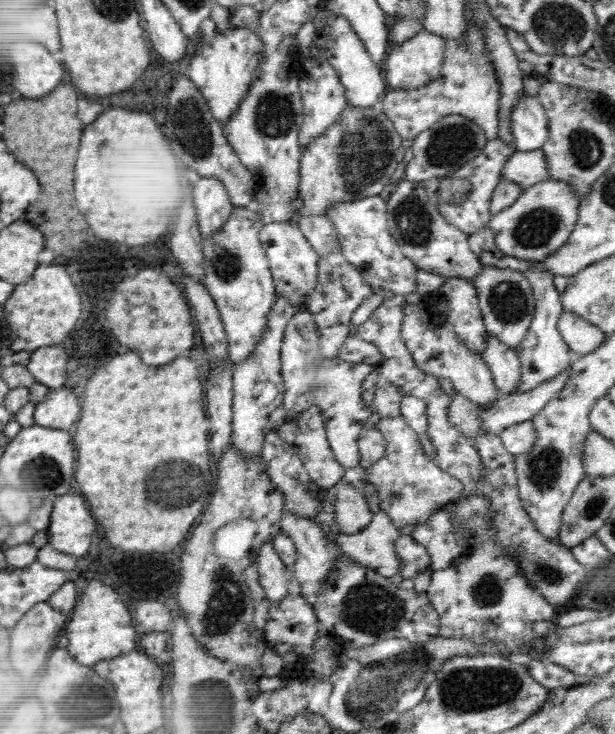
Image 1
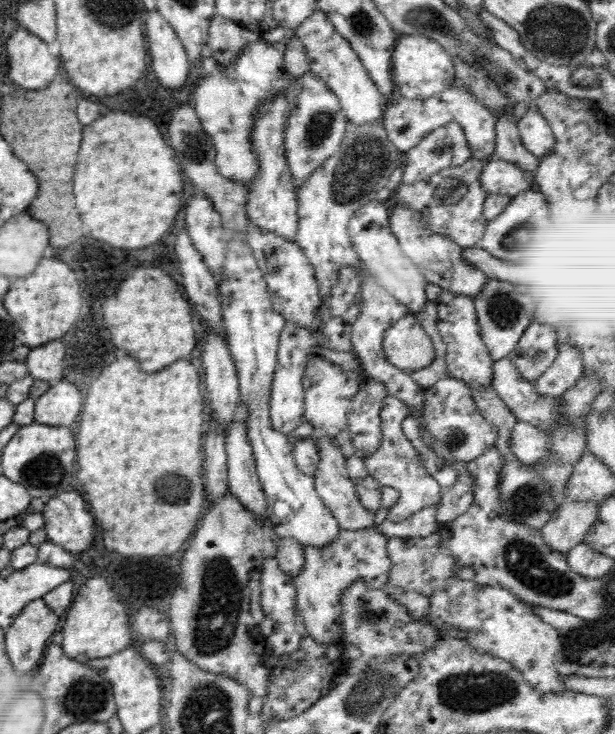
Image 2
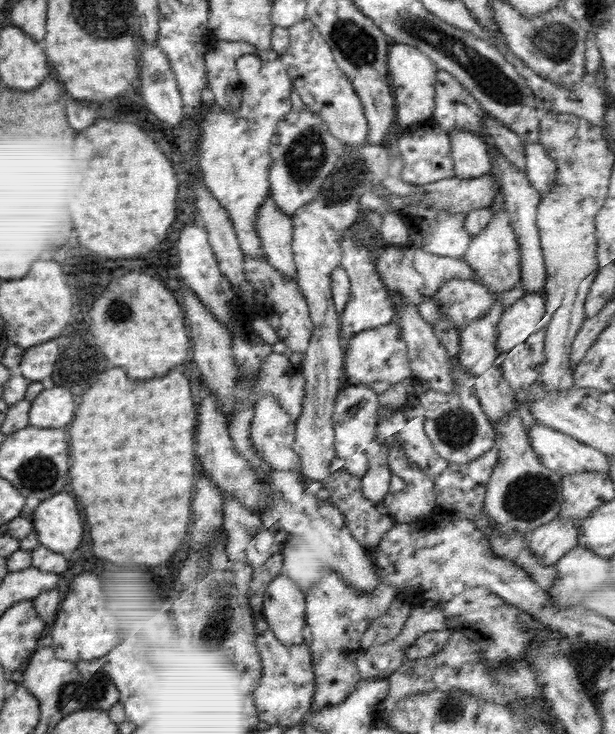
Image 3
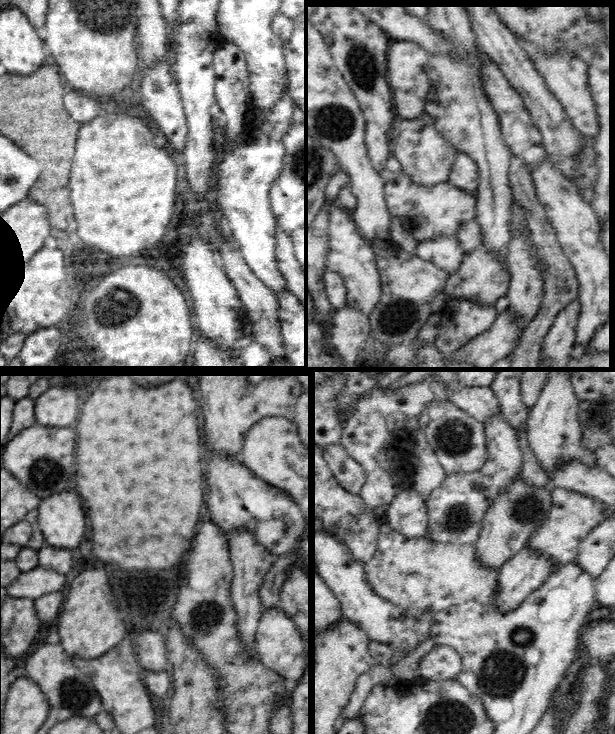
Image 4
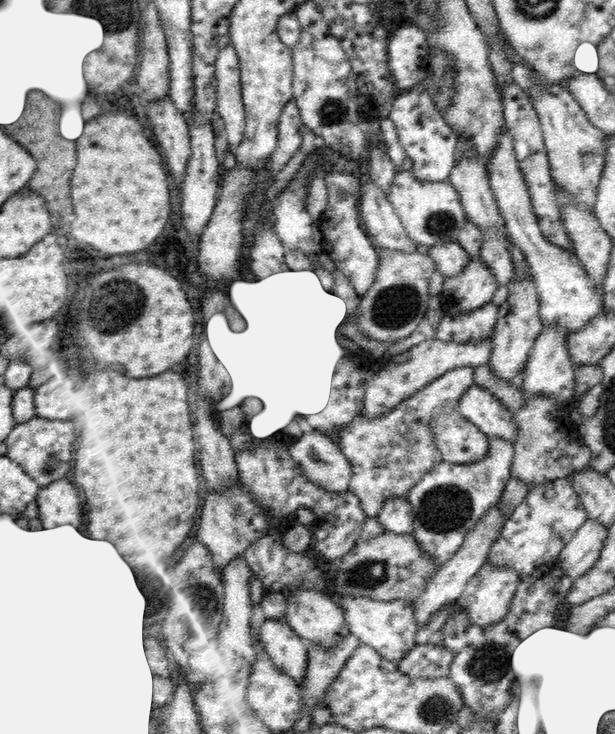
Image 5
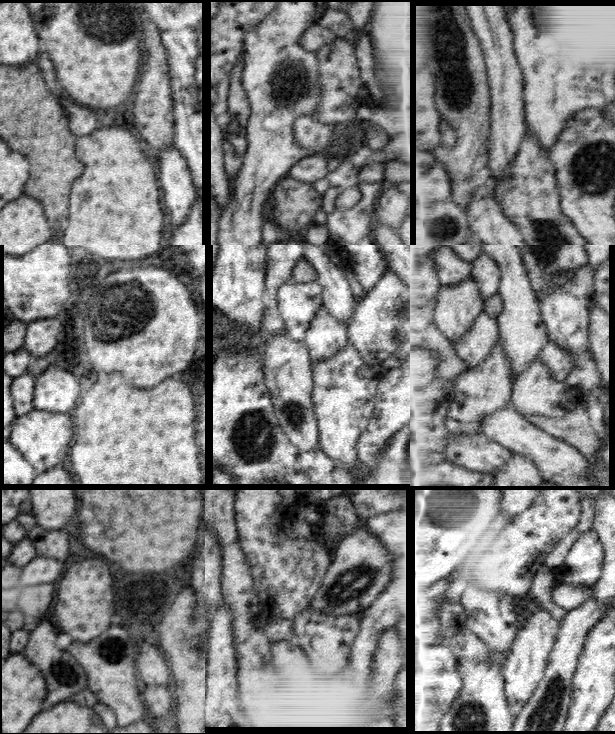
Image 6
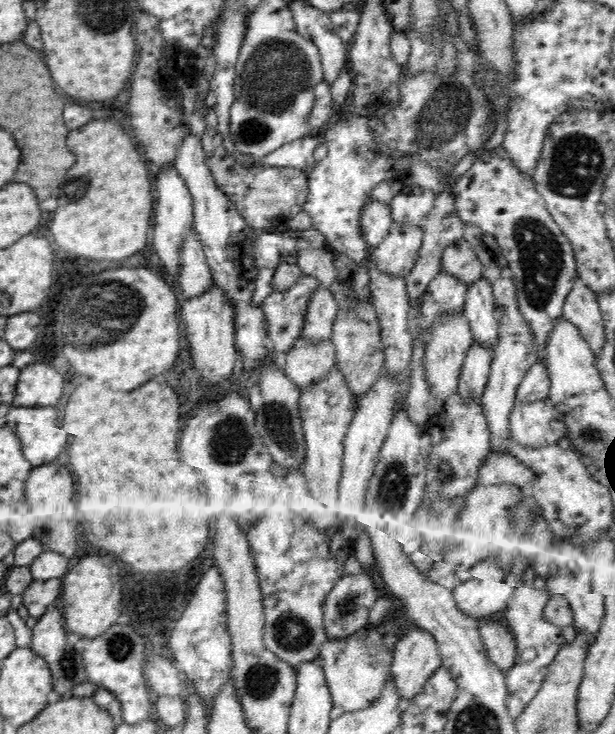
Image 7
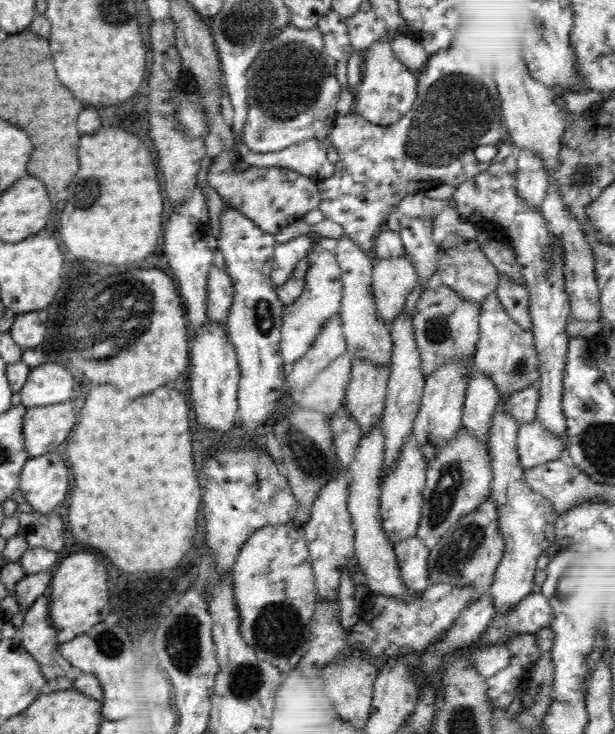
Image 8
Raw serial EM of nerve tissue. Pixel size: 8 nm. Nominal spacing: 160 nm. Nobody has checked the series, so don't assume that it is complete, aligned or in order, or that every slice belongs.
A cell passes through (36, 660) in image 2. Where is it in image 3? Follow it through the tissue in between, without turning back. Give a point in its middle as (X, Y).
(15, 636)

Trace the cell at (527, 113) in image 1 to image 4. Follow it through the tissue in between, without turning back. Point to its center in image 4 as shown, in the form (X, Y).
(576, 221)

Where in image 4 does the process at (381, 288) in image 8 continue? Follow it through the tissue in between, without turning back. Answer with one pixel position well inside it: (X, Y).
(427, 212)

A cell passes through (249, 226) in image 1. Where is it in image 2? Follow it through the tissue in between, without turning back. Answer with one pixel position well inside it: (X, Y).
(253, 327)

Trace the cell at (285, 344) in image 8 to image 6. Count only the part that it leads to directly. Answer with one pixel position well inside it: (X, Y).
(299, 304)

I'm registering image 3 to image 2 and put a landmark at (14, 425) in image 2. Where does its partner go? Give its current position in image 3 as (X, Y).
(7, 431)

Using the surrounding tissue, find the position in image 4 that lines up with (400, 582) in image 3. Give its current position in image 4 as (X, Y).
(400, 593)

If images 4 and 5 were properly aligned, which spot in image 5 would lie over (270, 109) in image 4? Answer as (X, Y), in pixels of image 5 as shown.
(271, 106)

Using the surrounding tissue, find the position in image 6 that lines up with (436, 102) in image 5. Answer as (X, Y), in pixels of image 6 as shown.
(444, 108)

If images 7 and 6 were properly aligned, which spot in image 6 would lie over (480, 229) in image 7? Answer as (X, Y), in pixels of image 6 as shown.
(496, 232)

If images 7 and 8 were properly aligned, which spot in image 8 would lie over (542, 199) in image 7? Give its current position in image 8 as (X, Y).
(553, 201)

